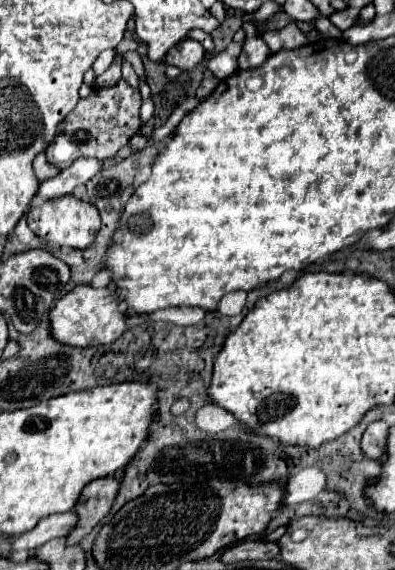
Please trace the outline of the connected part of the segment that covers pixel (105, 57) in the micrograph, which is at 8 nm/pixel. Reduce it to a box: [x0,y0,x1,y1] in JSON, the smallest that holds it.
[93,50,115,74]

